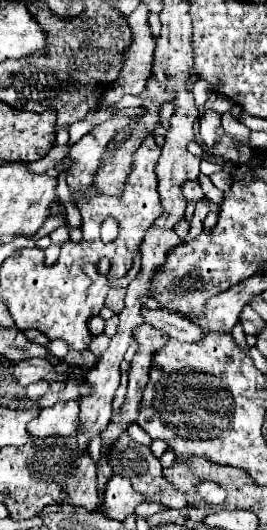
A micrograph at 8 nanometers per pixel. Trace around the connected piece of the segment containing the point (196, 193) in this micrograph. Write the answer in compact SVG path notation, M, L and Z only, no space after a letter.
M186 182L184 186L182 186L182 192L184 192L184 196L188 198L188 200L202 200L202 188L200 188L200 184L198 182Z

